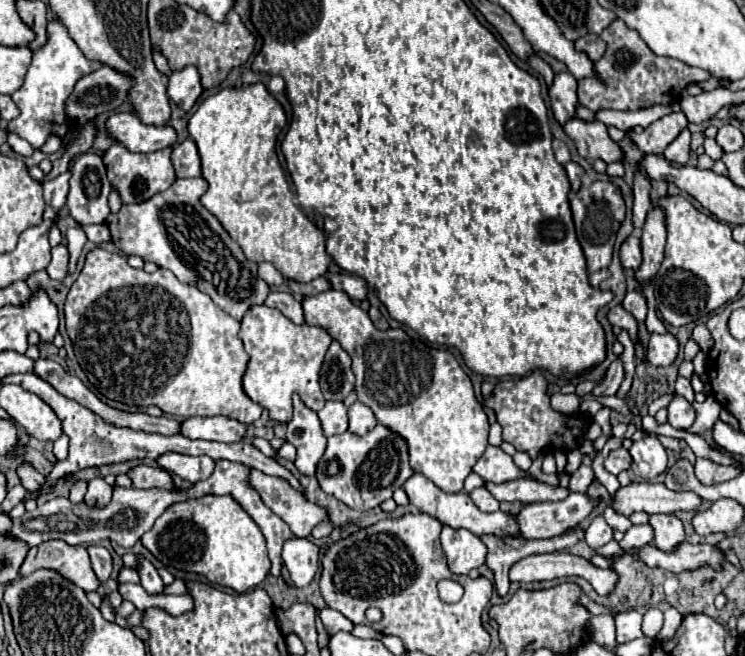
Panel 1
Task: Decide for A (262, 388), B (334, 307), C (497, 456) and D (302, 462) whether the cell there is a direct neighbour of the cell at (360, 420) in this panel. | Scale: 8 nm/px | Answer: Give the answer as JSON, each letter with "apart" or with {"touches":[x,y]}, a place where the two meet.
{"A":"apart","B":{"touches":[370,410]},"C":"apart","D":"apart"}

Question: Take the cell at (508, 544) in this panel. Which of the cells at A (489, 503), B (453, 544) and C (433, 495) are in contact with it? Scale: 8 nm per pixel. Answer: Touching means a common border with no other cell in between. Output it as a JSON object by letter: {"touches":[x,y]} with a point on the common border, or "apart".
{"A":"apart","B":{"touches":[487,548]},"C":{"touches":[499,536]}}

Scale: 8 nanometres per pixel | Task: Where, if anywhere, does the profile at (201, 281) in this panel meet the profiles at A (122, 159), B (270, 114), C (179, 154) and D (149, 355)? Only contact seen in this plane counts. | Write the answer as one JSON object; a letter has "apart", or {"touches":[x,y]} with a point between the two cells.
{"A":{"touches":[153,196]},"B":{"touches":[222,224]},"C":{"touches":[189,177]},"D":{"touches":[201,291]}}

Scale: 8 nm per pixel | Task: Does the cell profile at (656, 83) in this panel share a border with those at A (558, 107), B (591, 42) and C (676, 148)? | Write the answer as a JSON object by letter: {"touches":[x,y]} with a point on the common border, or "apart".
{"A":{"touches":[577,93]},"B":{"touches":[605,48]},"C":"apart"}

